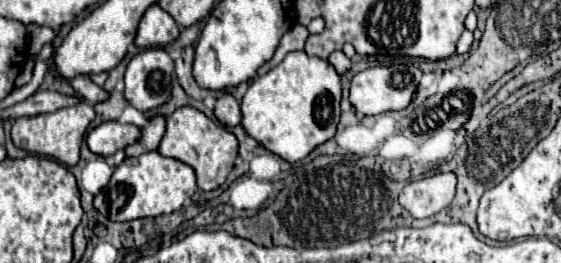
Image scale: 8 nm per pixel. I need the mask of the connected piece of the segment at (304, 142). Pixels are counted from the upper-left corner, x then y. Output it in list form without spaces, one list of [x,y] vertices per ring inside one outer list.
[[[292,51],[282,59],[282,63],[278,63],[266,75],[256,77],[250,83],[246,95],[242,97],[242,125],[246,133],[254,137],[260,145],[264,145],[268,151],[294,163],[304,159],[316,145],[334,137],[336,125],[340,121],[340,97],[340,75],[326,59],[310,57],[306,51]]]

